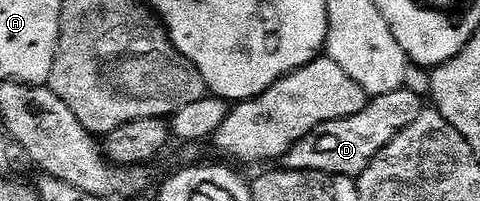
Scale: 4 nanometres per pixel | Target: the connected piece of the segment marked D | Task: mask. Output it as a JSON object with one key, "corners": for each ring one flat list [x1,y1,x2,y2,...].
{"corners":[[410,87,398,88,393,94,376,96,368,99,365,110,353,114,349,118,330,120,317,126,305,138,301,138,283,157,282,167,293,170,309,170,322,172,328,178,336,176,360,177,373,161,405,130,405,126,417,122,417,118,425,111,425,100,415,92,410,92]]}

